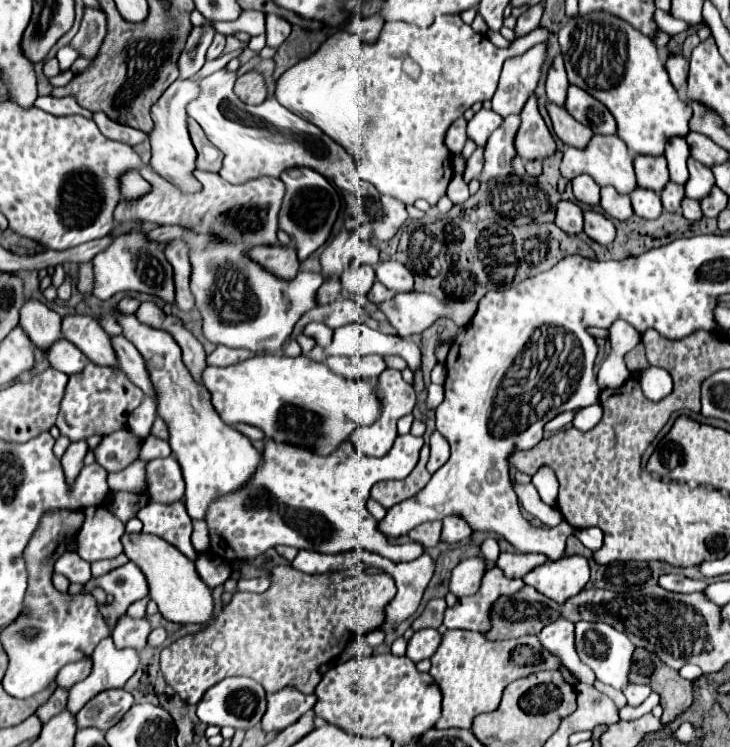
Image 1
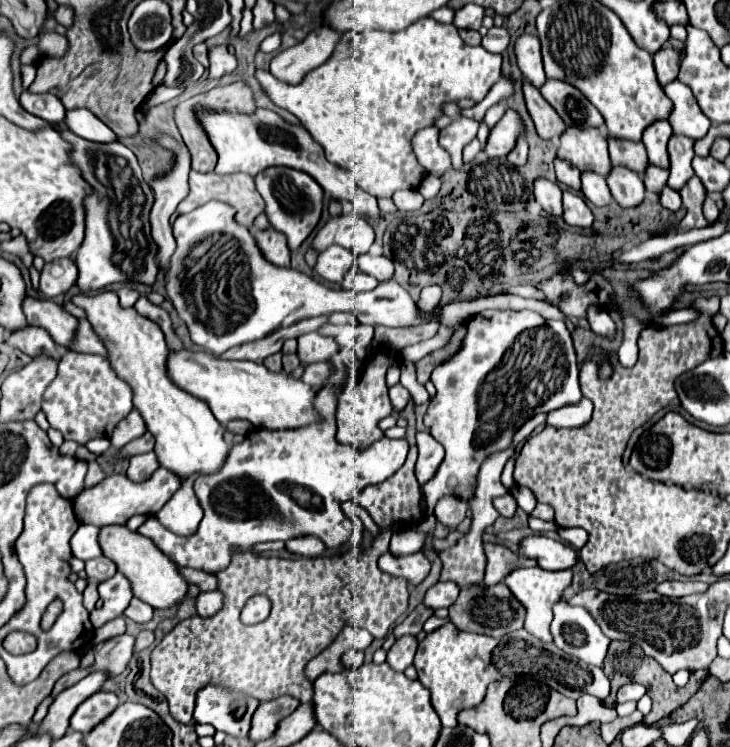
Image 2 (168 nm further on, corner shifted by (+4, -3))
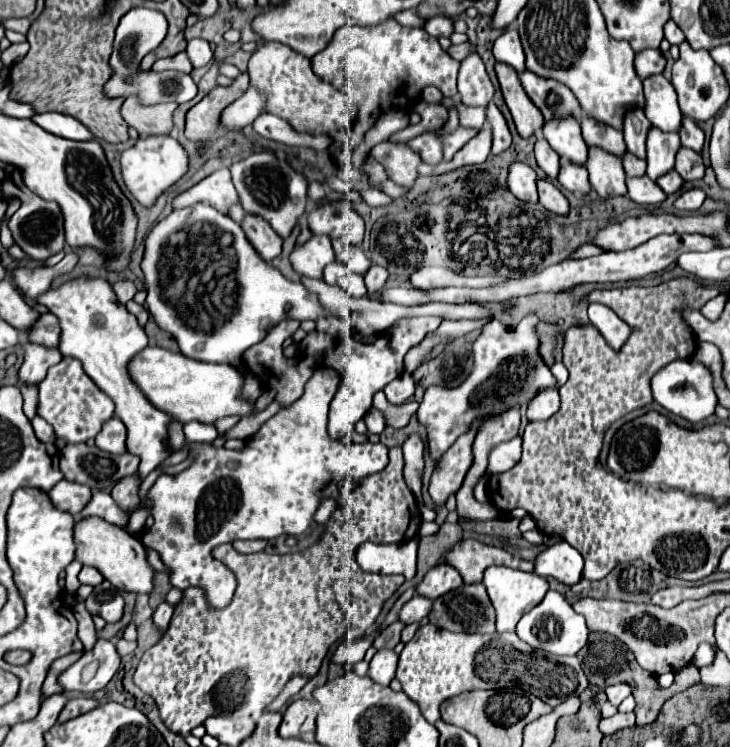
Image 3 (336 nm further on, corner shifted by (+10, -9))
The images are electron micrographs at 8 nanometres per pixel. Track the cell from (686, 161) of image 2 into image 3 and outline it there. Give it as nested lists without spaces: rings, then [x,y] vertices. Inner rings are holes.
[[[654,126],[650,128],[650,136],[646,136],[646,176],[650,180],[660,178],[674,168],[674,156],[678,146],[678,134],[666,134]]]

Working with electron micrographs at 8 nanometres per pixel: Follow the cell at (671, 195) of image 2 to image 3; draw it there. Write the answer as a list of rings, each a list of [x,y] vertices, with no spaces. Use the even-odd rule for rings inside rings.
[[[626,178],[628,186],[628,198],[632,198],[638,204],[658,204],[666,198],[666,194],[660,190],[656,182],[650,182],[650,178]]]

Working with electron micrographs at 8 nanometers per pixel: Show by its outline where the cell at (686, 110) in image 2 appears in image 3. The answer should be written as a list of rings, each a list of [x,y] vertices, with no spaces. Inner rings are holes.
[[[654,74],[642,80],[642,84],[644,84],[644,98],[646,98],[646,106],[644,106],[646,118],[650,118],[652,126],[660,130],[678,132],[682,124],[682,114],[678,108],[674,86],[662,74]]]

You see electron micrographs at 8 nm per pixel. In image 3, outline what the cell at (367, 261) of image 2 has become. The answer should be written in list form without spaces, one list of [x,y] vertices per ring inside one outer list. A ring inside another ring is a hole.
[[[342,238],[332,240],[332,246],[334,246],[336,260],[344,262],[352,272],[356,272],[356,274],[360,274],[360,276],[362,276],[362,274],[370,268],[370,258],[362,252],[362,248],[360,248],[360,246],[348,244],[348,242],[344,242]]]

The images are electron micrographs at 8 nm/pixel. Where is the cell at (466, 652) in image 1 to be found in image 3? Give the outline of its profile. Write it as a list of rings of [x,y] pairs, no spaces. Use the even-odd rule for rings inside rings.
[[[422,624],[414,638],[404,646],[398,660],[396,678],[402,684],[402,690],[408,694],[410,700],[414,700],[422,712],[422,716],[434,724],[440,720],[440,704],[446,698],[458,696],[468,690],[484,690],[488,684],[480,680],[474,672],[474,656],[476,652],[488,644],[492,634],[466,634],[466,632],[446,632],[442,628],[436,628],[434,624]]]

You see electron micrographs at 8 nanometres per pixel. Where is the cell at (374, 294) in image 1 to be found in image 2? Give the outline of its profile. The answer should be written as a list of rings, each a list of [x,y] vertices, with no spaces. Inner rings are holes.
[[[352,268],[352,270],[348,272],[348,276],[344,278],[344,284],[342,284],[342,286],[344,286],[346,290],[370,292],[370,290],[374,290],[378,284],[380,284],[380,282],[378,282],[376,278],[372,278],[372,276],[368,276],[368,274],[360,272],[358,268]]]

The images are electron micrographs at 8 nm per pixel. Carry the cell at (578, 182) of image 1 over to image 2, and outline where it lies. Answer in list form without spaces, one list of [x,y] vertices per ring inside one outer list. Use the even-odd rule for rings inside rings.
[[[556,158],[556,162],[554,162],[554,166],[556,166],[558,182],[566,184],[566,186],[572,188],[574,192],[580,192],[580,172],[578,172],[572,164],[568,164],[566,160],[558,160],[558,158]]]

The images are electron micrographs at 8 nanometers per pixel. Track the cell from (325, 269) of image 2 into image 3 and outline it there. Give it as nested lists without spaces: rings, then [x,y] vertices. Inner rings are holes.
[[[312,234],[308,242],[296,244],[290,254],[292,268],[298,274],[308,276],[308,278],[322,278],[324,266],[334,260],[336,260],[334,248],[332,248],[330,238],[326,234],[322,234],[322,236]]]

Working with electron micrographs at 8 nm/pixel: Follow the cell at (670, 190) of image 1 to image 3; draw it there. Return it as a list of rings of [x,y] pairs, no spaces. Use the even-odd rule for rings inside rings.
[[[626,152],[622,156],[622,166],[624,166],[628,176],[642,176],[642,174],[646,174],[646,162],[642,158],[634,158],[634,154],[630,154],[630,152]]]

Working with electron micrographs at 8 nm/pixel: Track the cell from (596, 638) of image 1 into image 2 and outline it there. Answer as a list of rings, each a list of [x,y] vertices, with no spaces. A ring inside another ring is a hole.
[[[560,600],[554,606],[554,620],[550,626],[554,644],[578,660],[604,668],[610,638],[604,636],[594,618],[580,606],[570,606]]]

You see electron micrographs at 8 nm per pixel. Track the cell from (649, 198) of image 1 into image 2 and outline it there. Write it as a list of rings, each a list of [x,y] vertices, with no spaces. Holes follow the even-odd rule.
[[[616,166],[610,176],[608,176],[608,186],[612,190],[614,200],[622,206],[622,208],[636,208],[644,202],[644,180],[640,178],[640,174],[628,170],[628,168],[620,168]]]

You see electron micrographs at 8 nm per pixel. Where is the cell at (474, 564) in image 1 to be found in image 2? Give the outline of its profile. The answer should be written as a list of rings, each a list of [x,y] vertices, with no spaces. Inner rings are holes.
[[[438,582],[434,584],[426,596],[424,596],[424,604],[438,610],[438,608],[448,608],[450,604],[456,602],[456,596],[460,594],[460,586],[452,584],[452,582]]]

